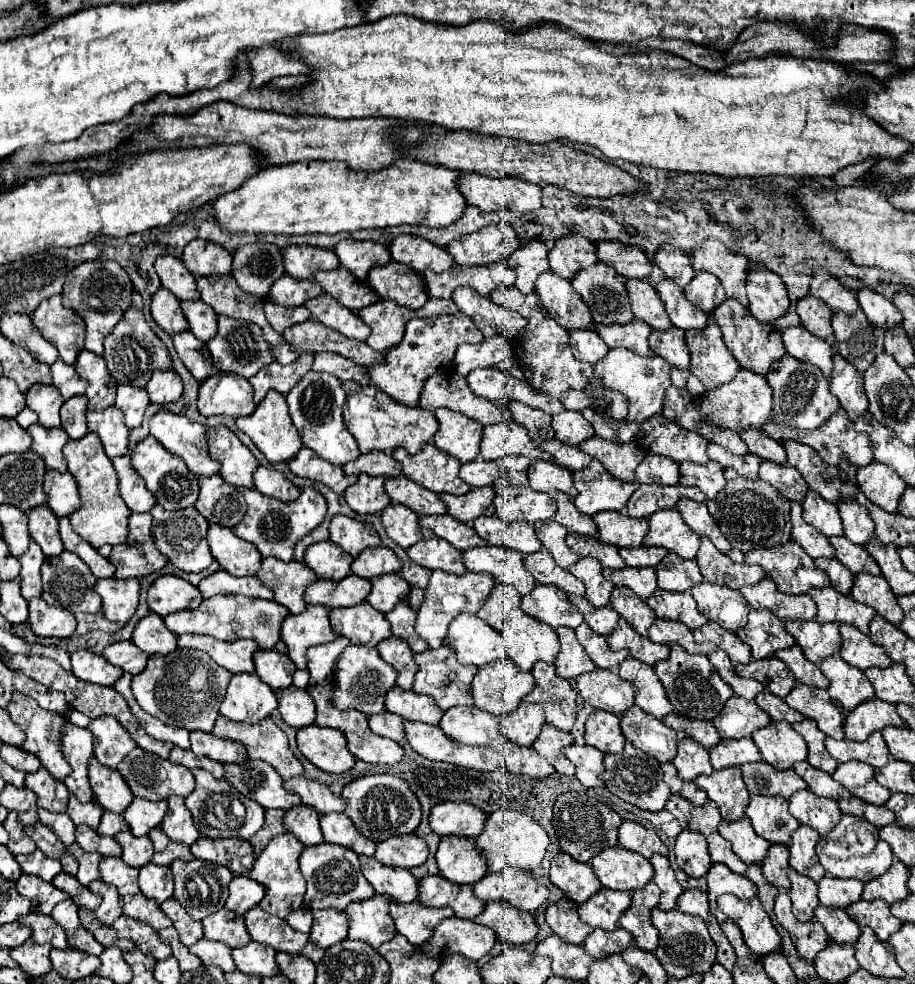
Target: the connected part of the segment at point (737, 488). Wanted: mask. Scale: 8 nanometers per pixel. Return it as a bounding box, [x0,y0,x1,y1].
[707,468,791,552]

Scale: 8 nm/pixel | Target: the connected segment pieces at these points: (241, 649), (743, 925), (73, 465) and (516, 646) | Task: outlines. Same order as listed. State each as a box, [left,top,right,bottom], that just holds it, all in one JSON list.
[[177,634,257,674],[717,894,781,956],[63,432,131,548],[477,584,559,672]]

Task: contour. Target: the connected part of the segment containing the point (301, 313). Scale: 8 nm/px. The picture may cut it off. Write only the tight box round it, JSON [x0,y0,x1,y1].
[263,300,311,330]

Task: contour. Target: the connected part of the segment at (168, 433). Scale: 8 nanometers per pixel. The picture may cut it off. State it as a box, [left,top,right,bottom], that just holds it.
[151,410,219,476]

